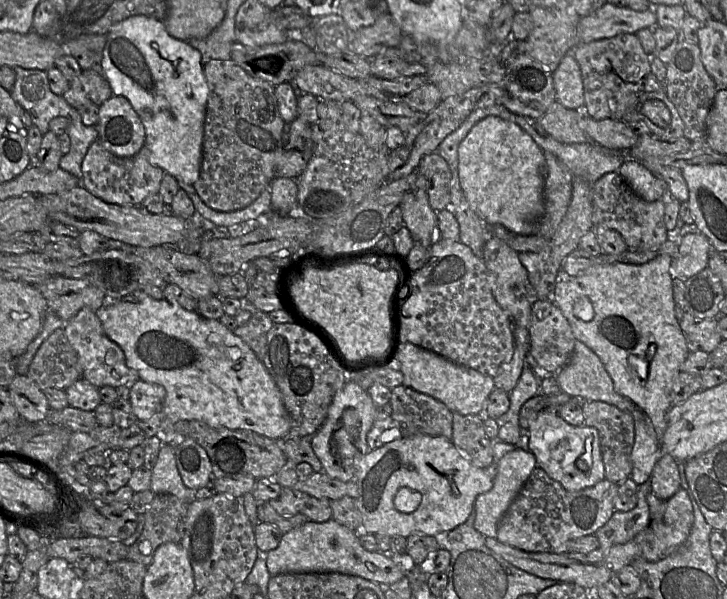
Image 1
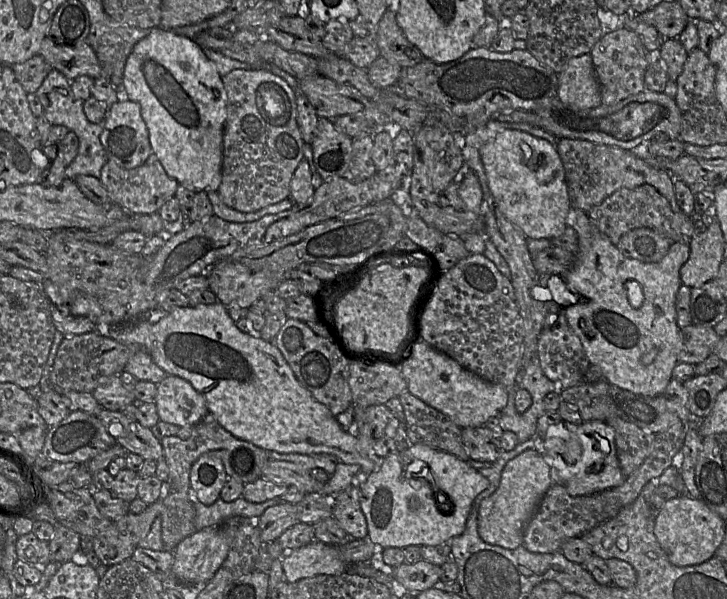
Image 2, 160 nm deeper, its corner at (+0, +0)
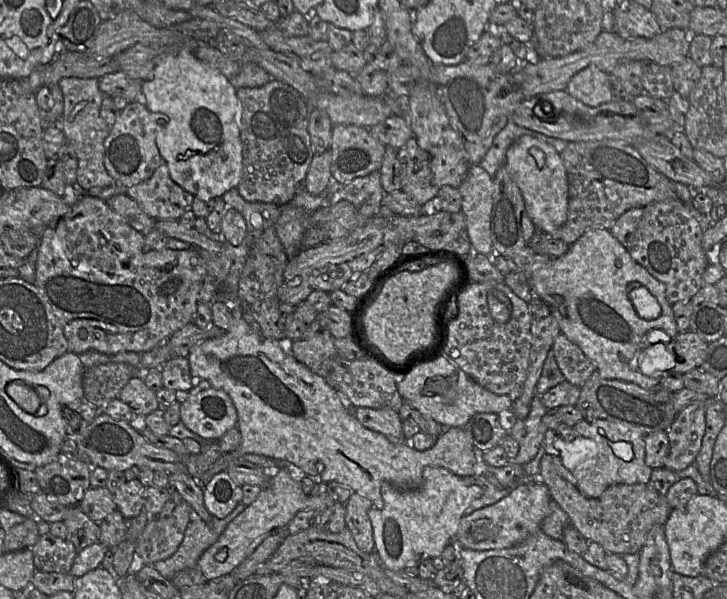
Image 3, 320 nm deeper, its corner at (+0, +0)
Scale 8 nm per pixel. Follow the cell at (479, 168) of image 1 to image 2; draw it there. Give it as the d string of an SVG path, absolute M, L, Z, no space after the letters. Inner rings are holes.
M504 130L480 148L488 187L500 212L527 238L553 239L570 225L571 201L557 148L526 132Z

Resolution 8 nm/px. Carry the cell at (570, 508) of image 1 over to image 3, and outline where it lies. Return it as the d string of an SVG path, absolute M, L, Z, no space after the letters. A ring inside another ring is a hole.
M707 402L693 403L680 411L667 430L669 454L664 468L679 472L694 463L706 429Z

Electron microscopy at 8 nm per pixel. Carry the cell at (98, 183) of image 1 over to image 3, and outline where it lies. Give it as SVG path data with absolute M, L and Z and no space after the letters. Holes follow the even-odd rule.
M164 162L147 180L125 188L124 194L135 200L142 210L155 220L179 220L186 211L191 210L195 198L172 180L169 167Z

